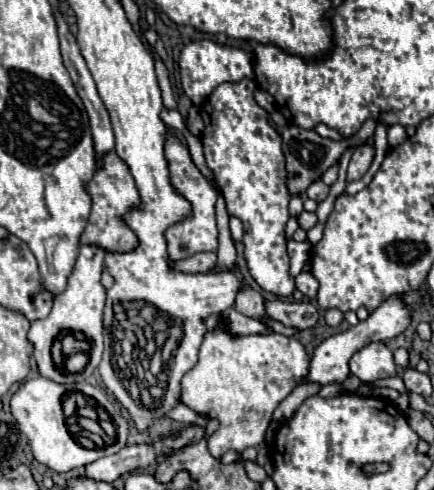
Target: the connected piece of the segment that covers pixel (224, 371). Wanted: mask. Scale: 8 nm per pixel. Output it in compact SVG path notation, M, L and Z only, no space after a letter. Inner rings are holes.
M220 320L220 328L206 332L196 366L182 378L180 402L206 418L216 418L220 422L218 430L208 438L210 454L214 458L220 458L228 450L242 452L248 446L260 446L264 442L264 434L268 424L272 422L274 410L300 382L306 380L308 368L310 368L310 356L306 354L302 342L298 342L296 338L288 338L276 332L232 336L228 332L226 320Z

